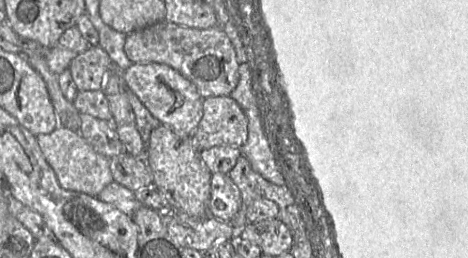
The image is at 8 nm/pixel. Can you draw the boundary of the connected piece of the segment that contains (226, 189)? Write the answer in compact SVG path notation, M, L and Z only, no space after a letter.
M214 173L211 176L208 214L223 222L232 222L239 211L241 195L229 174Z

